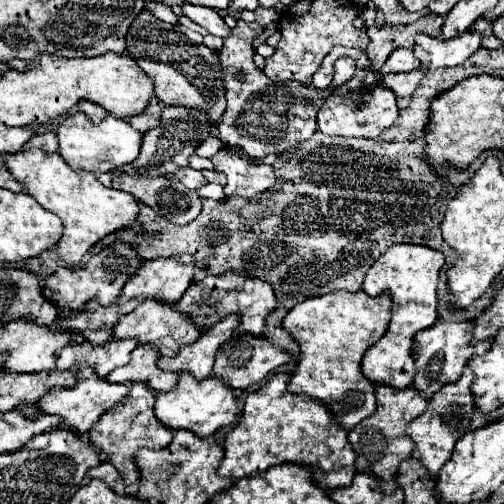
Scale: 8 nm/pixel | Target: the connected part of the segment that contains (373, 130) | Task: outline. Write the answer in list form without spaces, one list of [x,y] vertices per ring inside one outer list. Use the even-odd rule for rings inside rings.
[[[360,53],[358,57],[358,73],[354,73],[354,77],[344,83],[342,87],[338,87],[320,107],[318,115],[316,115],[316,123],[318,123],[318,131],[322,131],[324,135],[342,135],[342,137],[378,137],[378,133],[382,133],[386,127],[390,127],[396,119],[398,119],[398,107],[396,107],[396,99],[394,95],[390,95],[390,91],[386,91],[386,87],[374,87],[374,83],[380,79],[380,73],[372,73],[368,69],[368,57],[364,53]]]

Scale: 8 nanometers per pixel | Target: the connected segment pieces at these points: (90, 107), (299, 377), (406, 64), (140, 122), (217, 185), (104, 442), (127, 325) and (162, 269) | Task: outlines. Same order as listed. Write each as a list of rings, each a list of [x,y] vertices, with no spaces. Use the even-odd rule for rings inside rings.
[[[78,101],[76,103],[76,109],[80,111],[80,113],[84,113],[90,121],[102,121],[108,113],[106,111],[102,111],[102,107],[98,107],[96,103],[86,103],[86,101]]]
[[[334,291],[322,297],[306,299],[298,303],[298,307],[294,305],[282,319],[282,327],[300,347],[300,361],[290,377],[288,391],[302,391],[320,401],[336,419],[336,423],[346,431],[374,413],[374,383],[366,381],[360,373],[360,361],[366,349],[386,333],[390,305],[392,303],[388,295],[370,297],[364,291]],[[350,397],[356,397],[356,401],[350,401]]]
[[[398,49],[394,51],[386,63],[380,67],[382,73],[406,73],[406,71],[414,71],[420,69],[420,63],[414,59],[414,53],[410,49]]]
[[[152,97],[150,103],[148,103],[148,109],[142,113],[142,115],[136,115],[136,117],[130,117],[130,125],[138,127],[138,131],[146,133],[150,129],[154,129],[158,123],[160,123],[160,117],[162,117],[162,109],[166,105],[158,99],[158,97]]]
[[[202,170],[202,174],[209,179],[209,183],[197,190],[201,198],[221,200],[225,198],[224,186],[226,184],[226,176],[214,170]]]
[[[134,383],[128,395],[114,409],[106,411],[98,419],[98,423],[94,423],[94,427],[88,431],[88,439],[92,447],[100,453],[102,461],[112,463],[118,469],[124,485],[132,487],[138,483],[134,453],[142,447],[146,449],[168,447],[172,439],[172,431],[166,431],[166,427],[162,427],[162,423],[158,423],[158,419],[154,417],[154,393],[150,391],[150,387],[142,387],[142,383]]]
[[[142,301],[132,313],[120,317],[116,327],[112,327],[114,339],[136,339],[140,345],[154,345],[162,357],[176,357],[182,347],[194,343],[194,339],[200,335],[202,331],[198,331],[194,323],[186,319],[186,315],[174,311],[174,307],[158,307],[158,303],[150,301]]]
[[[180,255],[178,259],[146,261],[124,285],[116,303],[124,305],[140,295],[144,299],[154,299],[160,303],[176,303],[188,289],[192,275],[192,255]]]

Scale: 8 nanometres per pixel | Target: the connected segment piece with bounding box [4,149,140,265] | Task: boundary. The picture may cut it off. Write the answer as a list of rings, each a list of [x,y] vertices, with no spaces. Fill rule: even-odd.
[[[30,149],[30,151],[6,155],[4,163],[8,165],[10,173],[18,177],[24,189],[44,209],[52,211],[62,219],[64,235],[56,245],[56,251],[68,265],[78,265],[82,257],[106,235],[120,229],[130,229],[140,213],[138,201],[130,193],[104,187],[94,173],[72,169],[68,163],[64,163],[64,159],[58,153]]]

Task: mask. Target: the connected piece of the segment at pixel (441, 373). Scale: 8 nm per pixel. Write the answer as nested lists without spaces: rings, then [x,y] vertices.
[[[436,321],[434,327],[426,331],[418,331],[414,337],[414,365],[416,365],[416,377],[412,381],[412,389],[422,393],[424,399],[430,399],[436,391],[440,391],[444,385],[454,383],[460,379],[464,365],[474,355],[484,355],[490,349],[492,339],[480,341],[472,345],[472,321]]]

